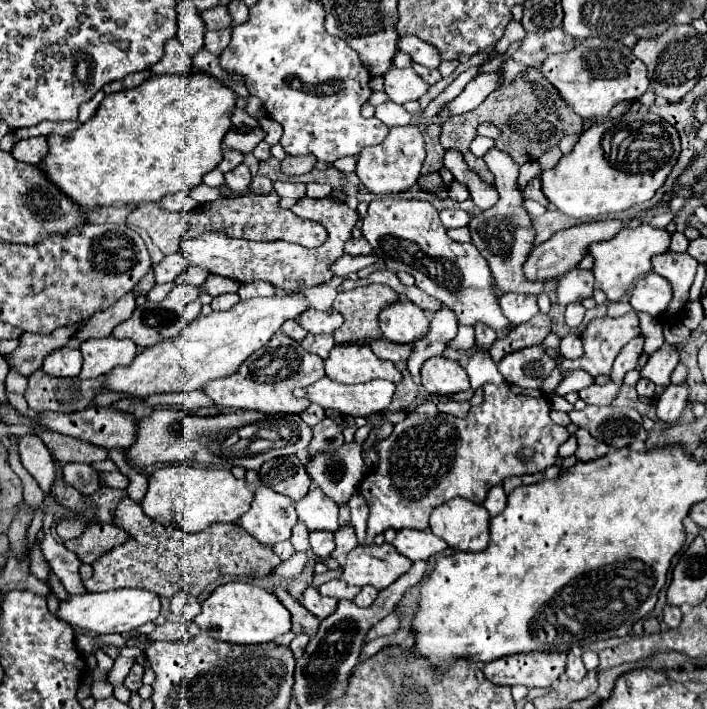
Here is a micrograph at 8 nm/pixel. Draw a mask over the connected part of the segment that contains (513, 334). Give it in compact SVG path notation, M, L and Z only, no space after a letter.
M539 312L527 324L521 324L517 328L509 330L509 334L505 338L497 338L495 344L491 344L491 350L489 350L491 358L495 362L499 362L503 356L507 356L515 350L541 344L549 332L551 332L551 318L547 314Z

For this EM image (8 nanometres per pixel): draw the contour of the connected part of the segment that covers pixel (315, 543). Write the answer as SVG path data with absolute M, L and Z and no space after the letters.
M311 532L309 534L311 540L311 550L317 556L329 556L335 550L335 540L333 540L333 532Z

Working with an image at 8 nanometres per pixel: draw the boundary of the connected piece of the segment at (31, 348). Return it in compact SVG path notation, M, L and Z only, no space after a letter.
M81 324L57 328L49 336L23 332L19 338L19 346L11 354L5 356L9 368L15 368L23 376L31 376L35 370L41 368L47 354L51 354L53 350L59 350L61 346L65 346L73 338L73 334L79 330L79 326Z

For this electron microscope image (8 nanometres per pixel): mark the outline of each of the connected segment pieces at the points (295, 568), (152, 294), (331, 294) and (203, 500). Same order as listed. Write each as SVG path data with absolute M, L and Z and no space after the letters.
M297 552L289 560L281 562L271 574L281 576L281 578L295 578L295 576L299 576L303 572L305 562L307 562L307 552Z
M174 283L156 284L146 295L148 300L153 302L161 302L163 298L173 289Z
M334 276L329 282L314 286L311 291L305 291L310 307L321 311L331 309L338 294L337 289L342 282L342 278Z
M171 464L157 468L147 478L147 494L141 500L141 508L149 518L163 526L177 526L185 532L199 532L215 522L239 520L251 502L253 492L247 488L245 480L237 480L229 470Z

